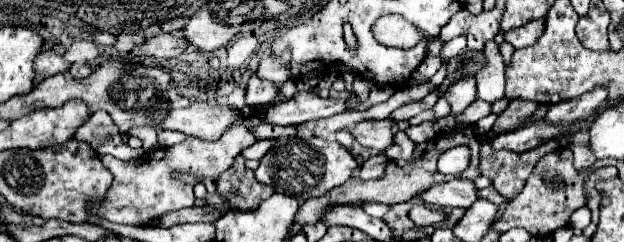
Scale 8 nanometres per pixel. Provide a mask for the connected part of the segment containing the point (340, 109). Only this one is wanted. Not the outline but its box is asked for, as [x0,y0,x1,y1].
[259,88,349,126]

